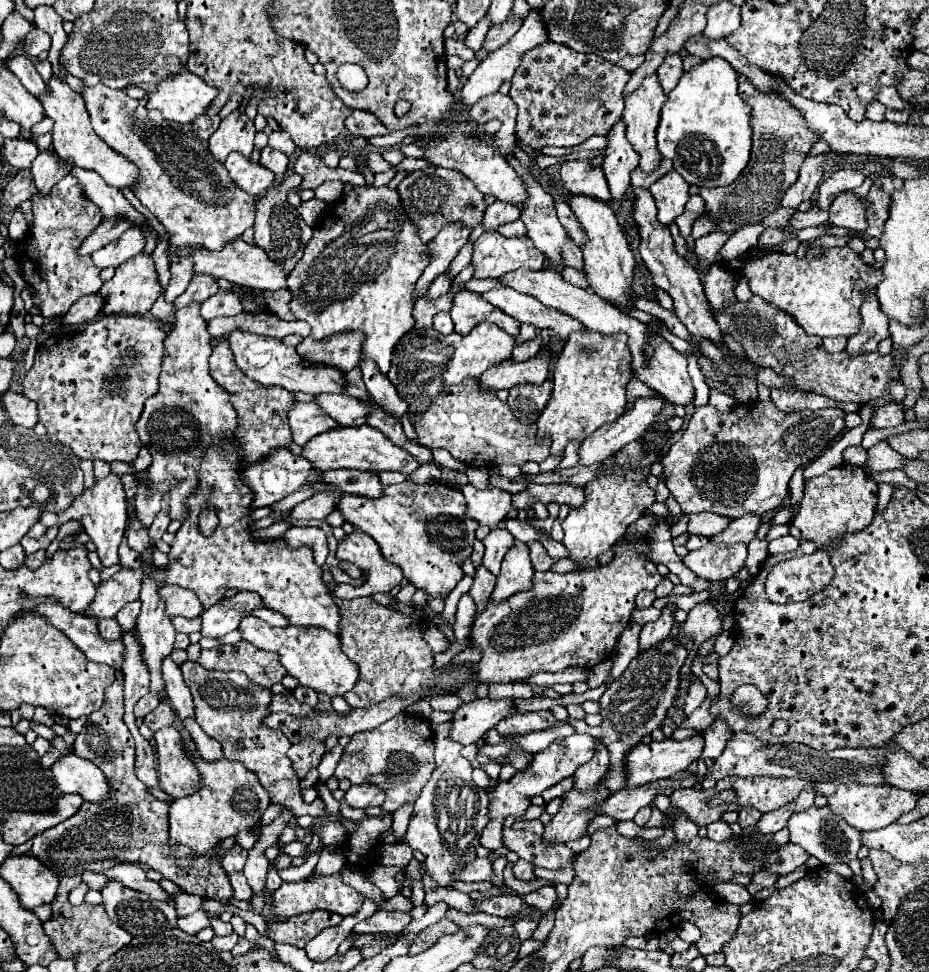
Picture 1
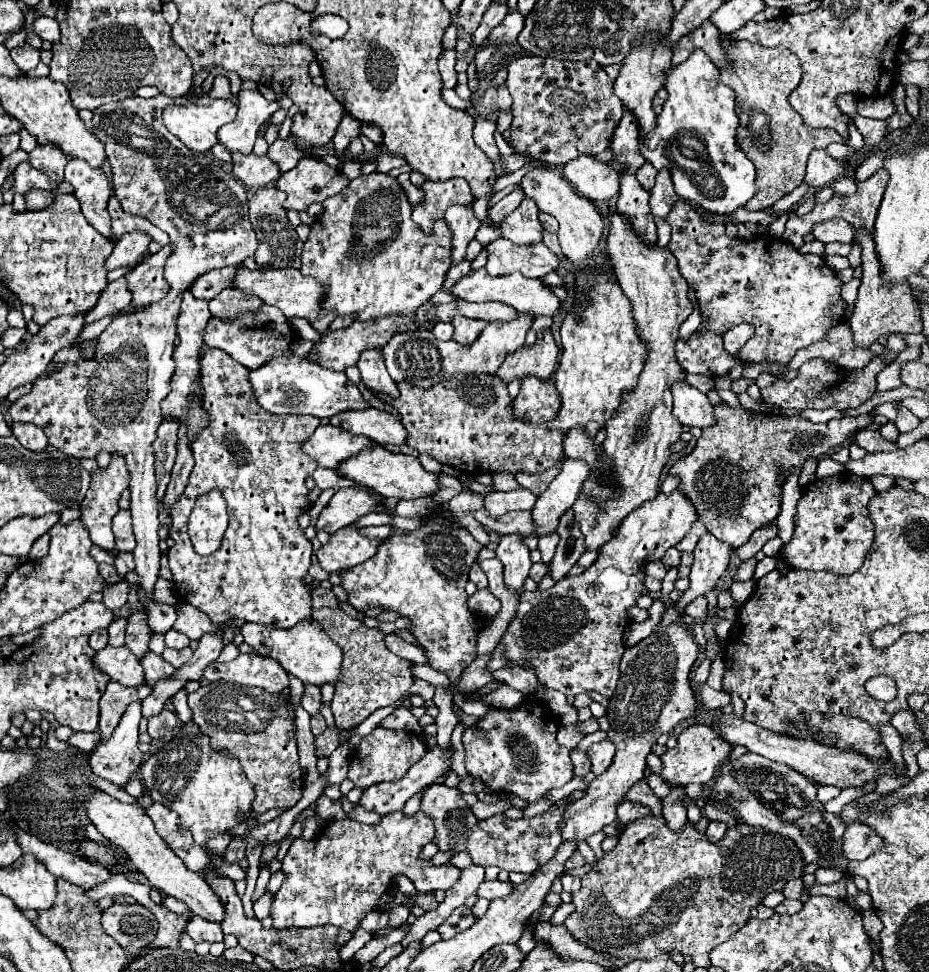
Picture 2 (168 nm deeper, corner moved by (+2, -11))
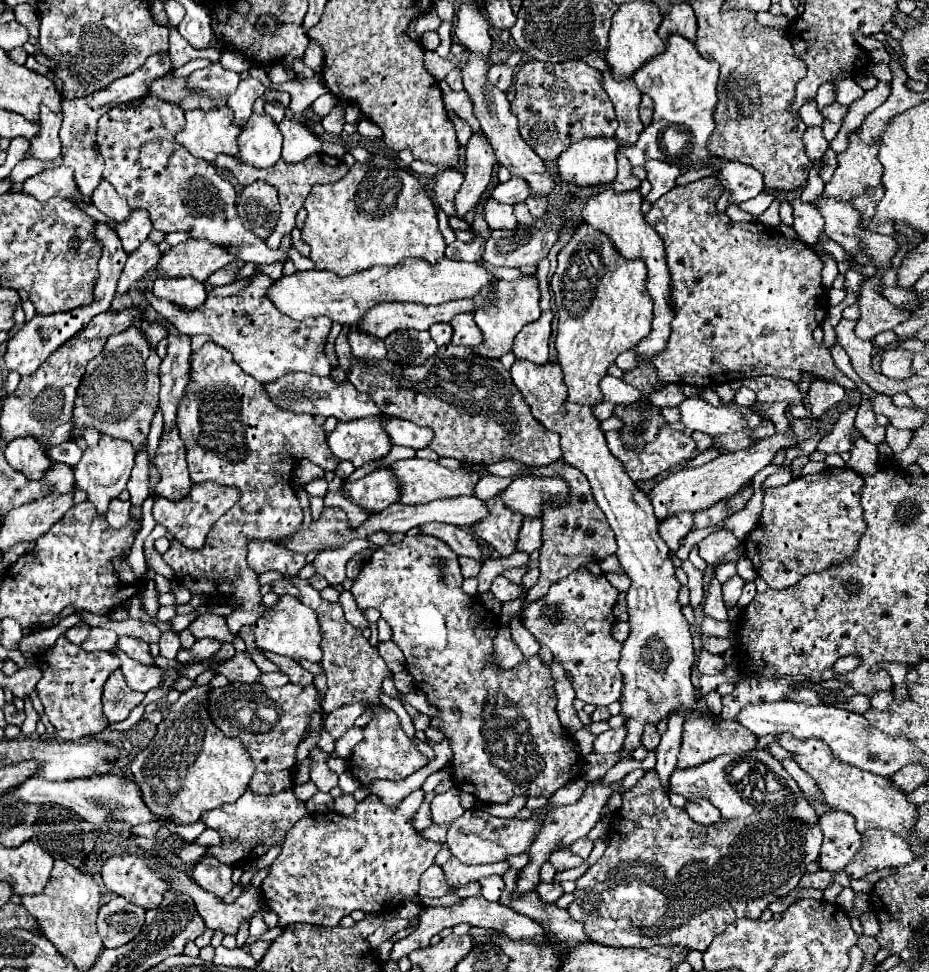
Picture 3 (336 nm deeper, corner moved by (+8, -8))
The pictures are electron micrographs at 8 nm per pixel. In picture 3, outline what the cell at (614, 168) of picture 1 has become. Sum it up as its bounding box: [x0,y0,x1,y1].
[602,66,644,146]

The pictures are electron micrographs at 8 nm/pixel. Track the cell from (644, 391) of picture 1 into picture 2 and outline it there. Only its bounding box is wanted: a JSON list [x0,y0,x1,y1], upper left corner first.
[572,215,692,551]

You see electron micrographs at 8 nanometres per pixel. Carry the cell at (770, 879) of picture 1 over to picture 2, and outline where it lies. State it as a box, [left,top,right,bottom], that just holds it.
[782,879,802,899]

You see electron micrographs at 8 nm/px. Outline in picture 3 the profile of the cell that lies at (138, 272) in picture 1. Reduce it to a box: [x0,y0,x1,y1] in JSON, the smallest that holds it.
[158,240,236,282]

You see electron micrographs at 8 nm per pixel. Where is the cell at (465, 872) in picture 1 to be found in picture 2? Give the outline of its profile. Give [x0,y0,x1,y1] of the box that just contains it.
[270,811,460,931]

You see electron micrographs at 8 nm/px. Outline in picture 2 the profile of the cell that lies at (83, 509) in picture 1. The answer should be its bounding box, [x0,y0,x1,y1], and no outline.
[80,455,130,553]

